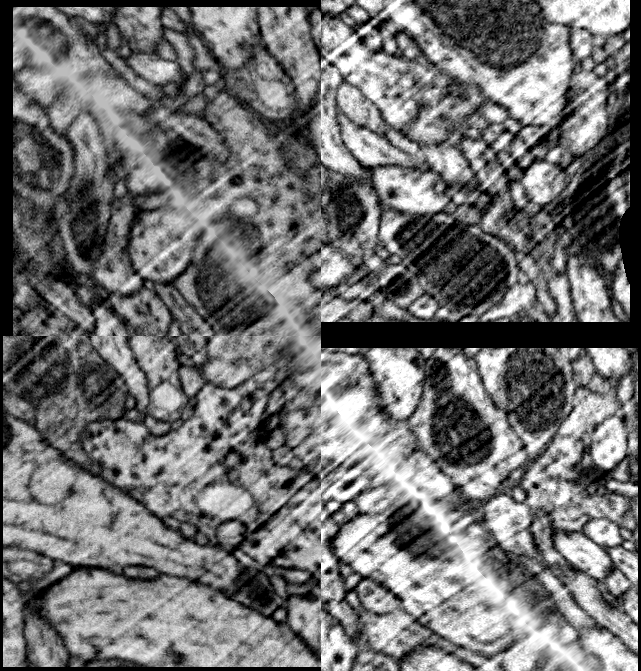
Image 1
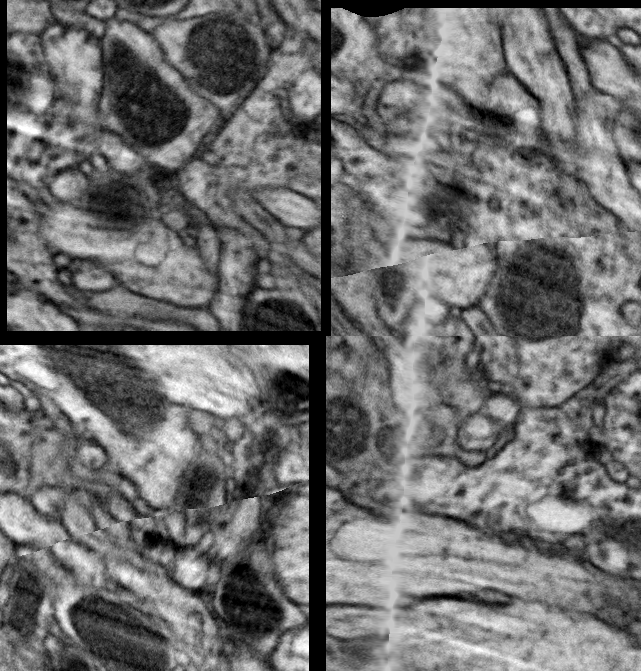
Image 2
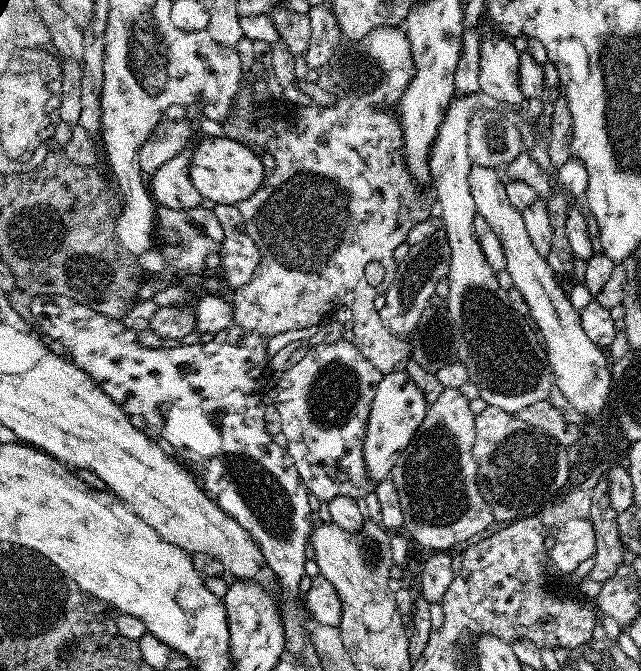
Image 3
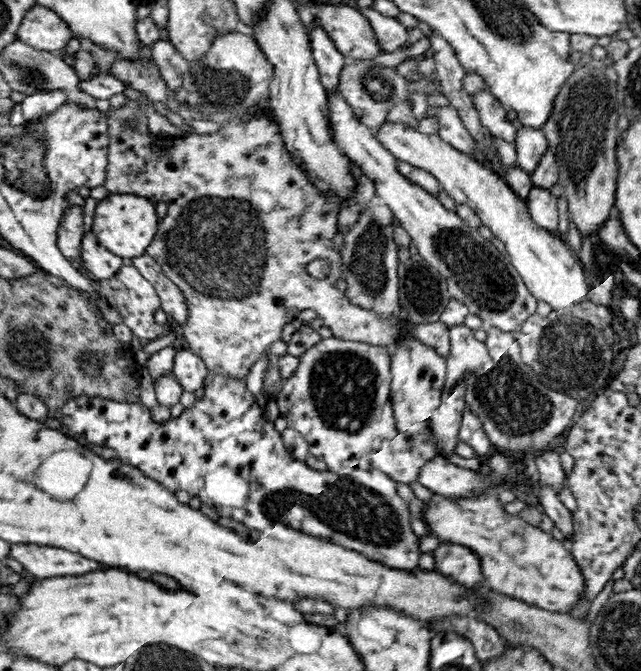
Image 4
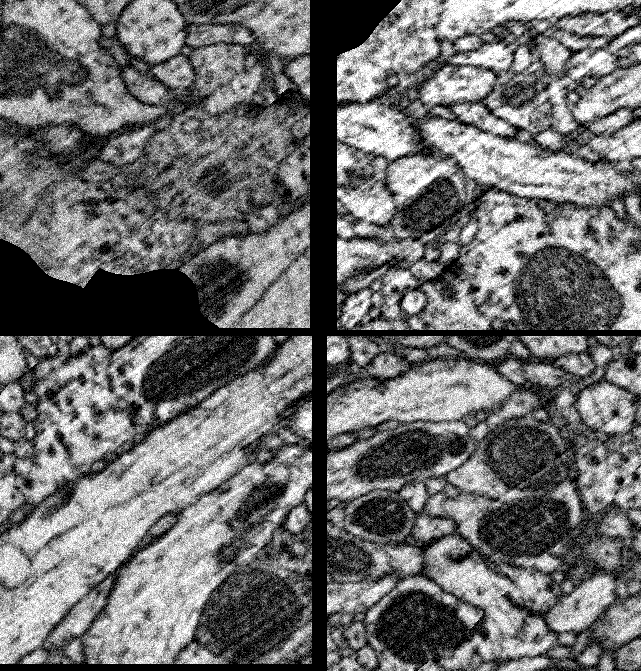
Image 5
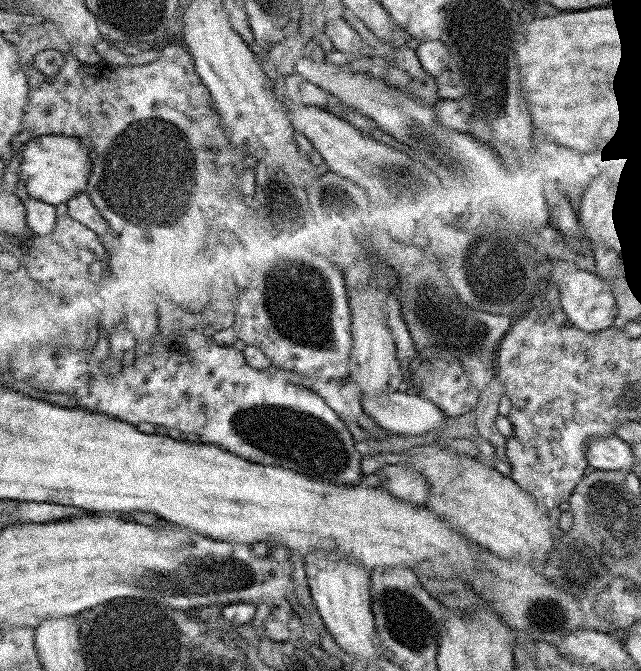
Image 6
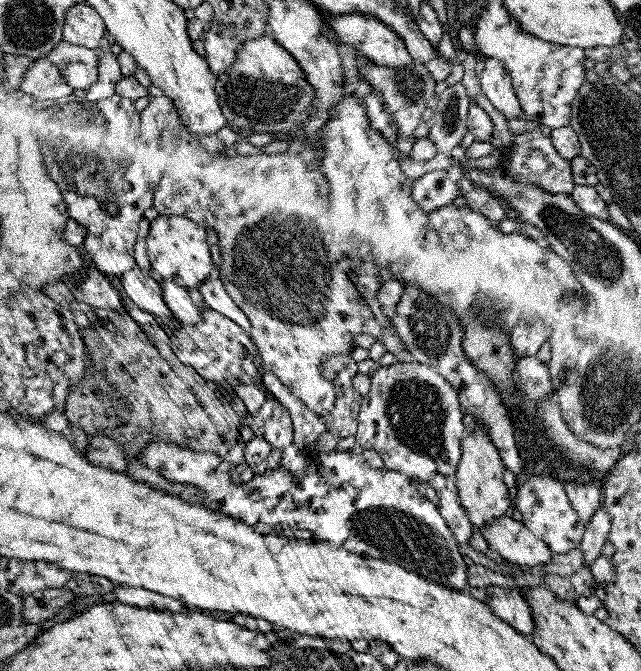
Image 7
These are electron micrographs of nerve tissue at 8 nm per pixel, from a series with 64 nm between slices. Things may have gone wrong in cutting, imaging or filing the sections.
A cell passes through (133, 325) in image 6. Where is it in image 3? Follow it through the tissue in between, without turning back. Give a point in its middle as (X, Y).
(216, 314)

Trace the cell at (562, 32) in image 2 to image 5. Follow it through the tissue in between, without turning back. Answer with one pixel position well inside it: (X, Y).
(477, 113)

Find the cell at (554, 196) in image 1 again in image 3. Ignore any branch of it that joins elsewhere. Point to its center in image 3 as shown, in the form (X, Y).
(596, 321)

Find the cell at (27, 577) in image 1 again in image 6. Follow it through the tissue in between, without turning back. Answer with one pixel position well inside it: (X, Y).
(33, 512)

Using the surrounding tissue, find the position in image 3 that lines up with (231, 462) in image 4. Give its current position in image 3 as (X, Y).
(204, 410)

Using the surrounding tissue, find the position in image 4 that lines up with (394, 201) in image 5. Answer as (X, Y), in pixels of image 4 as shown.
(200, 52)

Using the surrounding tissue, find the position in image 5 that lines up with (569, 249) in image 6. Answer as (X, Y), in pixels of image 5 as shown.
(553, 389)

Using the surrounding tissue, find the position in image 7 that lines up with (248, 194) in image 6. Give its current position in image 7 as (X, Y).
(392, 304)

